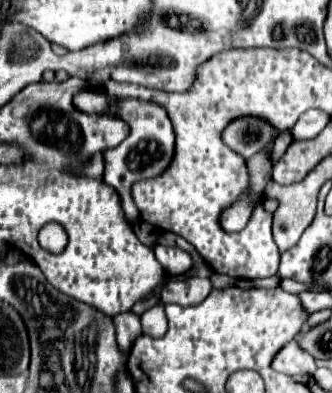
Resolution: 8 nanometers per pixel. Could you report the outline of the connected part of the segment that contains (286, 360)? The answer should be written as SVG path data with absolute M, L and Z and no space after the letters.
M292 340L278 350L278 354L272 360L272 368L276 372L288 374L288 376L314 374L316 372L316 362L308 352L300 350L300 346L296 346L296 340Z

